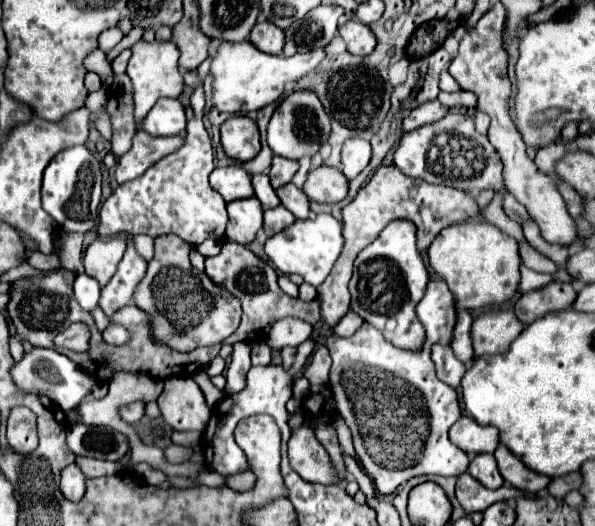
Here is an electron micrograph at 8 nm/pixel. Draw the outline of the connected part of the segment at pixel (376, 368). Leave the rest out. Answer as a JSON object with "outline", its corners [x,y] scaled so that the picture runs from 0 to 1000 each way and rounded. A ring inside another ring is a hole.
{"outline":[[[748,532],[721,536],[714,563],[701,578],[701,601],[718,627],[718,650],[708,669],[664,662],[620,612],[610,612],[587,643],[550,643],[560,681],[553,726],[566,783],[583,802],[597,859],[640,939],[661,939],[667,924],[704,901],[775,905],[788,886],[785,863],[755,837],[755,810],[775,795],[768,745],[734,722],[724,688],[724,658],[731,650],[755,654],[768,608],[765,570]],[[718,837],[721,867],[711,863]]]}

